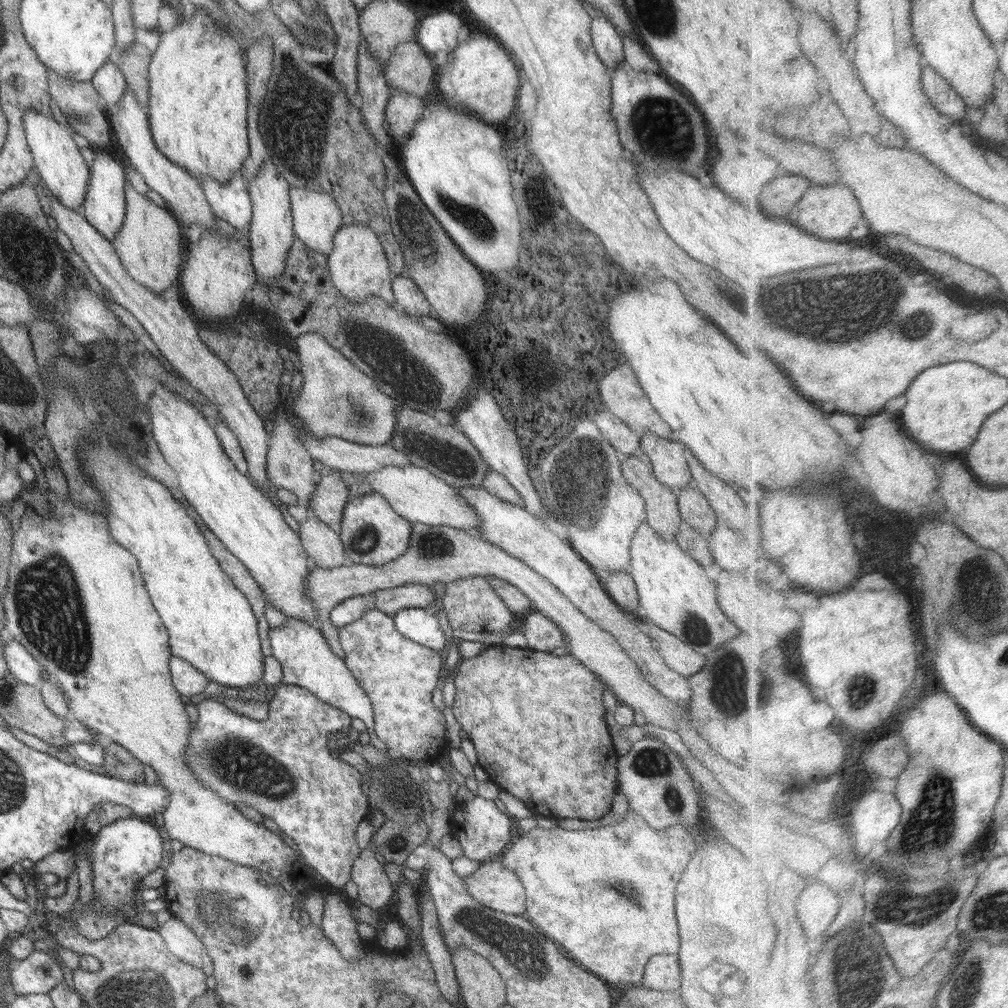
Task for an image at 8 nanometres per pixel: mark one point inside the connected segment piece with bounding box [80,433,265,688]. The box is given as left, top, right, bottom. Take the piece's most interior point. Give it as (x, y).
(210, 622)

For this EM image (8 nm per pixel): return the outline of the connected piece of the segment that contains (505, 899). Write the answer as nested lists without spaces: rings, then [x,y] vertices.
[[[498,860],[482,862],[476,872],[463,879],[463,884],[481,906],[506,915],[525,914],[526,890],[518,876]]]

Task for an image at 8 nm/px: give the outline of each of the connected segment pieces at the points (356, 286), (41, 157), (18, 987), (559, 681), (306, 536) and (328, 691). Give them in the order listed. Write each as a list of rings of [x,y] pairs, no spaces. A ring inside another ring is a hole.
[[[350,223],[342,225],[334,233],[334,247],[328,256],[328,271],[330,271],[332,284],[346,299],[364,301],[366,297],[376,295],[389,305],[395,306],[392,288],[395,275],[392,274],[380,239],[368,225]]]
[[[24,109],[22,120],[27,145],[33,156],[37,173],[62,205],[66,205],[68,209],[77,210],[84,202],[88,179],[90,179],[90,167],[72,137],[73,128],[68,126],[68,123],[60,123],[54,117],[39,113],[34,109]]]
[[[34,950],[28,958],[13,961],[10,971],[9,982],[13,985],[17,996],[47,994],[65,982],[60,965],[45,951]]]
[[[502,644],[490,646],[478,656],[462,660],[457,664],[456,670],[452,674],[456,695],[451,709],[456,720],[460,723],[461,729],[469,734],[469,739],[473,742],[478,763],[487,772],[490,781],[495,782],[501,789],[504,788],[512,796],[516,796],[518,800],[524,801],[524,804],[536,815],[544,815],[548,818],[555,817],[556,819],[596,820],[606,815],[613,804],[612,798],[616,794],[616,788],[619,788],[617,760],[620,756],[613,744],[609,726],[604,722],[604,714],[607,712],[604,710],[602,696],[607,685],[591,671],[572,654],[552,656],[550,653],[534,649],[511,648]]]
[[[315,516],[299,523],[299,536],[312,564],[334,568],[349,563],[340,535]]]
[[[288,619],[280,626],[270,627],[268,634],[272,645],[272,656],[282,665],[283,684],[305,688],[325,703],[346,711],[352,718],[360,718],[367,726],[369,743],[377,749],[387,751],[386,744],[375,733],[374,708],[368,694],[345,665],[344,659],[330,649],[319,628],[302,619]]]

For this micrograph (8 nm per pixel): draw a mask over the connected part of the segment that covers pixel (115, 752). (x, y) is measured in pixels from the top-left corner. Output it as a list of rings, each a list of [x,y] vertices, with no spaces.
[[[110,742],[104,747],[106,762],[104,770],[108,776],[131,783],[144,784],[144,766],[132,753],[126,752],[122,745]]]

